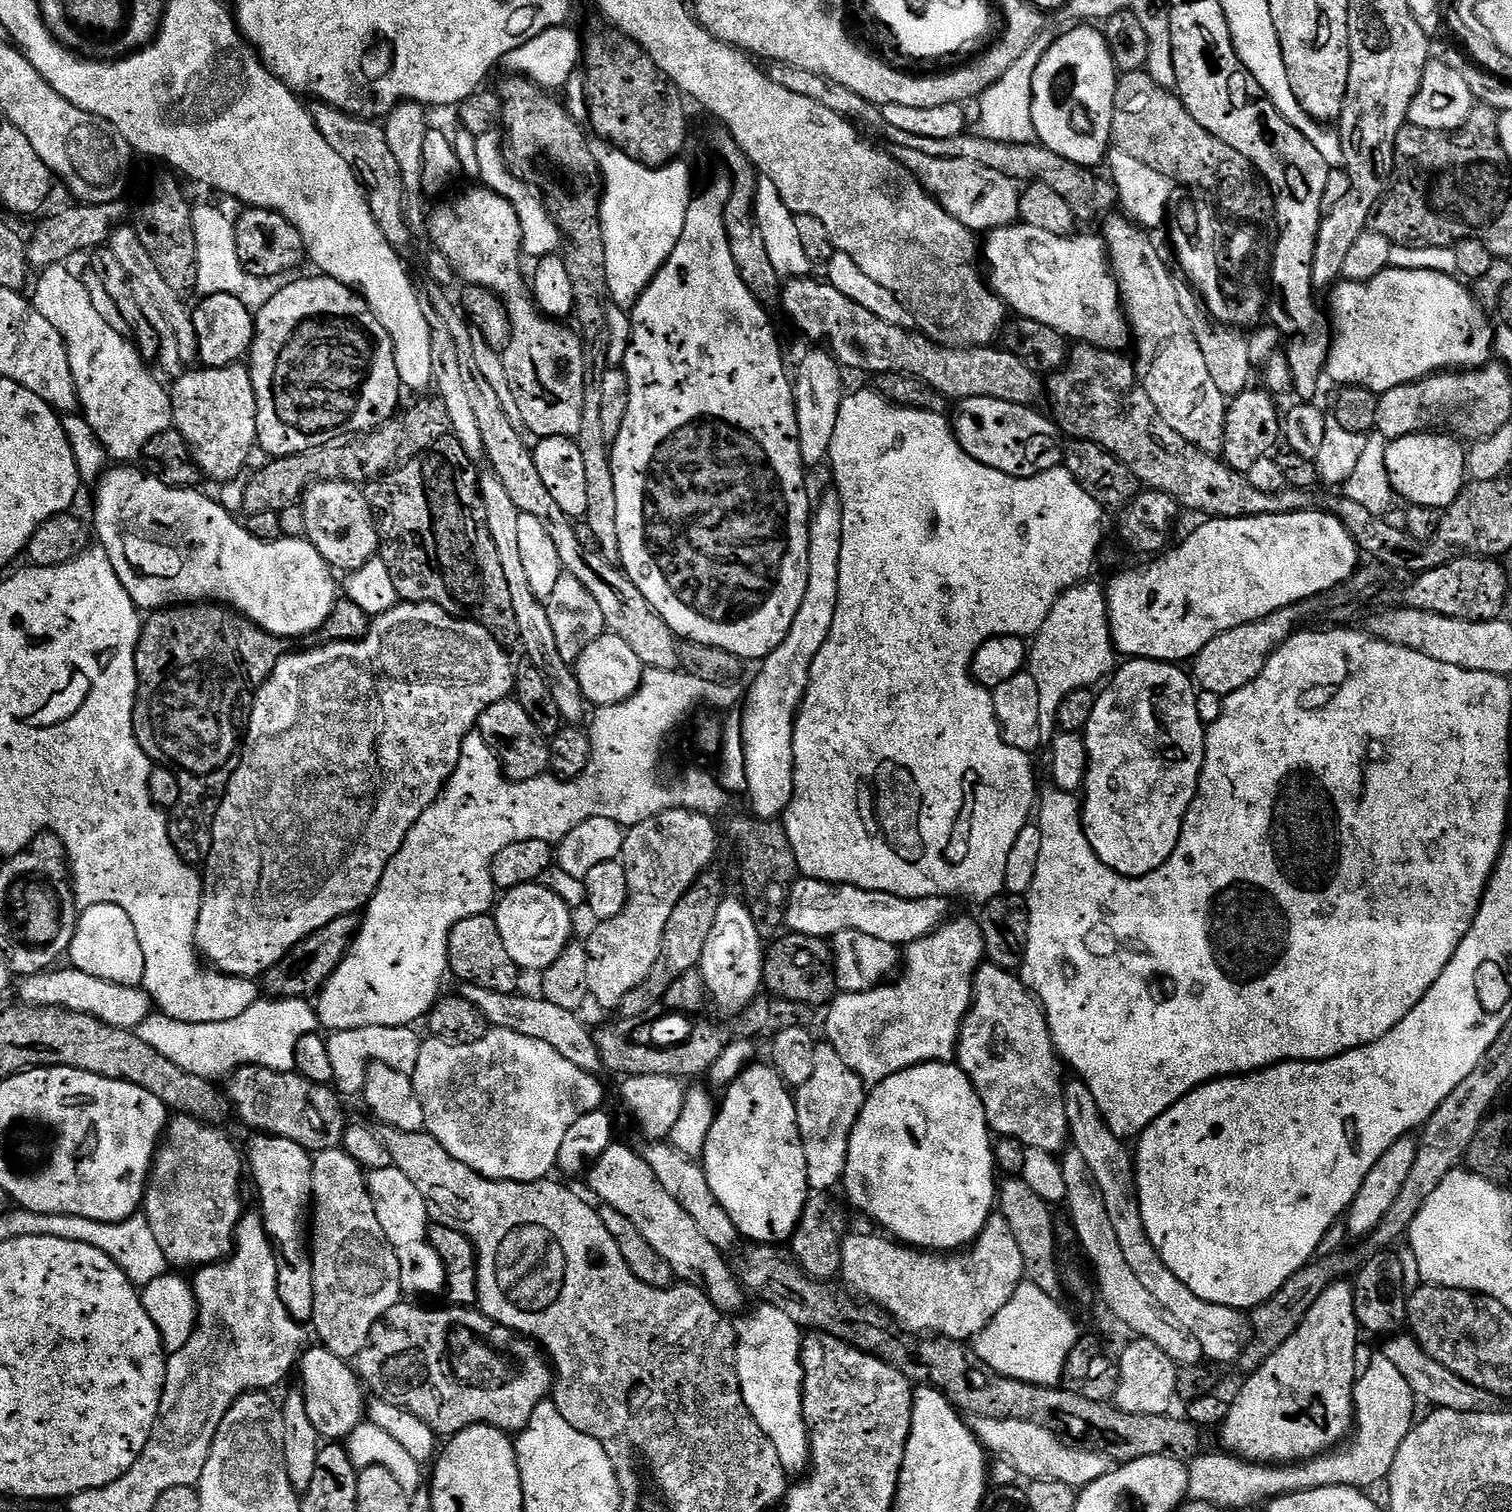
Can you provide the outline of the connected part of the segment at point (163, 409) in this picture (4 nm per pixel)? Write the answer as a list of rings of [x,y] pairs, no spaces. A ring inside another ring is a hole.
[[[51,264],[49,268],[39,273],[40,281],[36,284],[34,303],[38,314],[54,326],[62,334],[64,343],[68,345],[68,361],[70,370],[74,374],[74,386],[80,399],[79,411],[90,422],[94,434],[98,434],[104,443],[104,449],[109,457],[116,462],[128,462],[131,456],[139,457],[144,451],[146,442],[154,438],[154,434],[162,434],[166,429],[173,427],[172,423],[172,397],[167,387],[163,388],[152,377],[149,365],[137,350],[135,343],[127,335],[120,335],[106,324],[102,315],[94,310],[93,303],[87,300],[88,294],[83,286],[81,277],[72,273],[64,264]],[[83,301],[84,319],[74,304]]]

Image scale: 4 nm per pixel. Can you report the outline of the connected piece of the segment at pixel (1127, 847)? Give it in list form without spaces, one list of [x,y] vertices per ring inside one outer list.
[[[1132,658],[1127,662],[1121,663],[1115,669],[1111,679],[1107,681],[1107,684],[1109,683],[1108,689],[1104,693],[1101,691],[1097,695],[1094,714],[1090,714],[1090,722],[1082,733],[1086,742],[1086,750],[1088,751],[1088,773],[1084,779],[1084,787],[1082,789],[1084,833],[1094,850],[1094,854],[1098,854],[1098,858],[1103,864],[1110,866],[1110,870],[1114,870],[1123,876],[1133,877],[1150,874],[1154,870],[1158,870],[1158,866],[1166,863],[1170,858],[1170,854],[1174,854],[1174,846],[1178,846],[1178,838],[1182,834],[1184,819],[1194,802],[1196,791],[1198,790],[1198,782],[1200,781],[1202,766],[1204,765],[1206,726],[1202,722],[1202,718],[1198,718],[1197,685],[1194,683],[1193,677],[1185,669],[1184,673],[1180,668],[1183,667],[1179,663],[1165,662],[1163,660],[1137,660]]]

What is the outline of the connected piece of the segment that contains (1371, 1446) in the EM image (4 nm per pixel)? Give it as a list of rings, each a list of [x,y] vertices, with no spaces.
[[[1376,1354],[1365,1368],[1363,1365],[1359,1369],[1356,1383],[1352,1385],[1352,1406],[1354,1427],[1346,1442],[1323,1456],[1313,1456],[1303,1466],[1258,1464],[1223,1451],[1205,1451],[1192,1457],[1187,1465],[1188,1496],[1198,1502],[1213,1504],[1218,1510],[1224,1510],[1252,1508],[1255,1504],[1264,1506],[1269,1500],[1279,1496],[1298,1494],[1306,1490],[1322,1490],[1330,1486],[1372,1490],[1375,1484],[1383,1485],[1394,1466],[1398,1449],[1402,1442],[1406,1442],[1406,1434],[1410,1434],[1417,1419],[1416,1395],[1412,1393],[1406,1378],[1402,1378],[1394,1362],[1390,1362],[1390,1358],[1382,1354]]]

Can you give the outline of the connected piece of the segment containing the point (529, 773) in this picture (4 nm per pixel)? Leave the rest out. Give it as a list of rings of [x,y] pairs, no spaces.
[[[515,698],[494,702],[494,706],[486,709],[480,716],[478,731],[486,746],[490,746],[490,750],[509,780],[513,782],[536,780],[549,771],[549,737],[543,736],[538,726],[534,726],[534,718],[526,714],[526,710]]]

